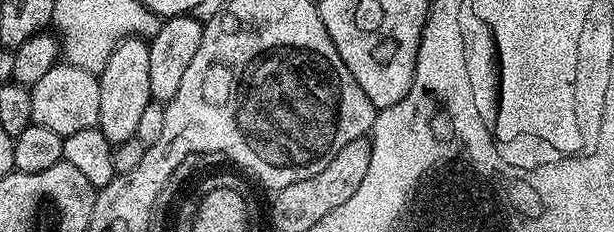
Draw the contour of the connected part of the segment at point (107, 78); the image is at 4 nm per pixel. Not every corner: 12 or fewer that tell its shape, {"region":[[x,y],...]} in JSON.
{"region":[[150,43],[114,47],[98,75],[98,127],[115,147],[152,100]]}

